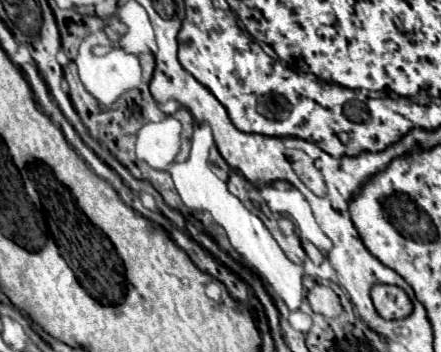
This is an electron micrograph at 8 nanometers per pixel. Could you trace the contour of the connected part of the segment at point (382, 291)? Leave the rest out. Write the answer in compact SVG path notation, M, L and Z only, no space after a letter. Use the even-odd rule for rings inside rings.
M375 285L371 291L373 305L383 319L405 319L413 313L413 301L395 285Z

